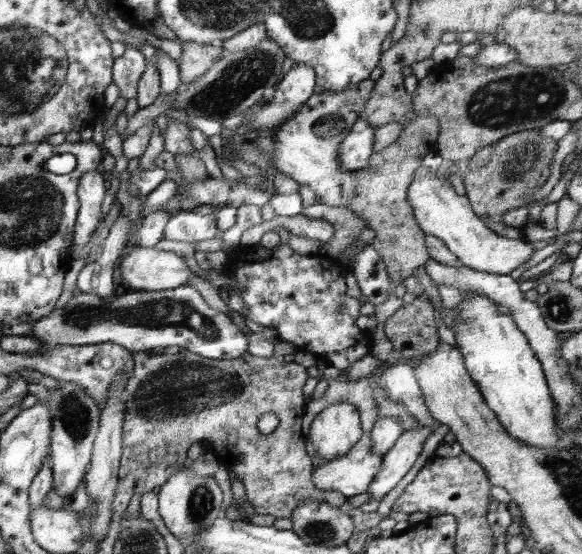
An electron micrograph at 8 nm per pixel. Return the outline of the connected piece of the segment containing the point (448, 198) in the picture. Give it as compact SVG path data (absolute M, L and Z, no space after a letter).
M423 165L414 172L406 197L412 205L419 227L425 234L438 237L450 252L458 256L462 265L478 272L510 275L532 258L535 252L533 244L540 240L554 239L558 231L543 227L541 222L530 220L522 226L525 232L522 239L510 239L495 233L482 221L481 216L473 211L469 197L457 194L450 182L438 176L438 171Z

